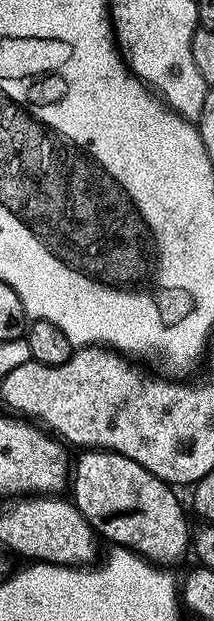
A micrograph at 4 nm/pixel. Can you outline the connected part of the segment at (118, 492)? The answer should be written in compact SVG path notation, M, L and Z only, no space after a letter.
M84 449L75 456L74 466L70 471L71 502L86 517L93 531L101 540L109 539L109 544L126 547L137 555L157 565L172 565L190 551L190 531L188 535L188 519L184 516L184 507L175 495L173 484L162 481L150 469L138 465L138 461L130 461L130 457L122 457L113 451Z

